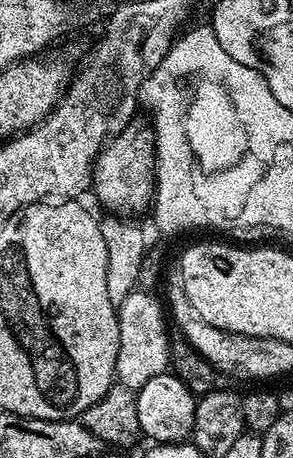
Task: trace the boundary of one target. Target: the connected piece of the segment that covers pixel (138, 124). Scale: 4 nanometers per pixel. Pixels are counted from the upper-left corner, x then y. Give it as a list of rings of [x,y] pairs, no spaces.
[[[140,117],[133,118],[121,131],[109,138],[104,147],[98,153],[96,163],[92,167],[91,190],[96,191],[96,199],[105,208],[105,212],[121,217],[140,217],[144,210],[151,208],[156,193],[156,134],[151,126],[144,123]]]

